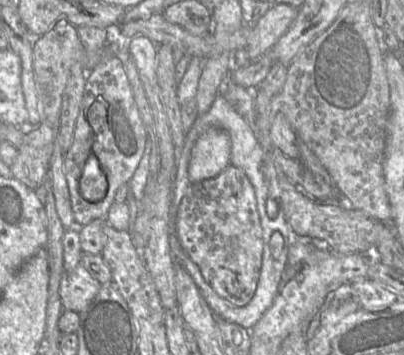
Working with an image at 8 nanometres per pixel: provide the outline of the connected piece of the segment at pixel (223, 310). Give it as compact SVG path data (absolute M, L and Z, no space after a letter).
M222 95L216 96L206 114L199 115L197 117L192 127L186 132L182 147L176 147L175 159L177 175L175 185L172 190L172 205L178 206L180 204L181 199L191 185L187 173L190 150L198 136L211 127L221 128L227 132L230 138L230 163L241 169L246 174L255 191L264 246L260 275L252 299L245 306L237 306L221 298L204 280L199 267L184 253L174 231L170 234L169 239L171 253L173 262L176 265L182 265L182 267L184 267L192 276L201 296L217 318L222 318L229 322L238 324L243 328L251 329L273 303L283 272L287 267L288 251L290 246L296 243L298 238L303 237L298 237L293 232L290 225L287 223L282 207L277 200L280 198L282 188L278 171L271 162L269 153L262 149L245 119Z

